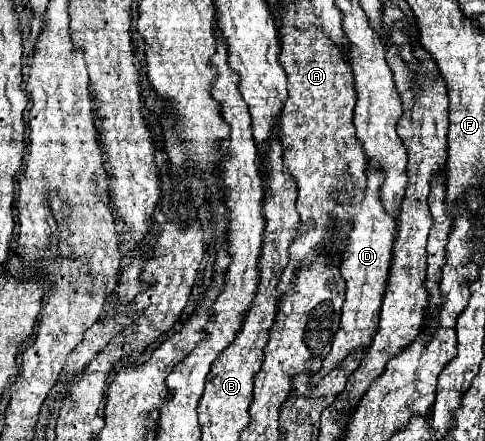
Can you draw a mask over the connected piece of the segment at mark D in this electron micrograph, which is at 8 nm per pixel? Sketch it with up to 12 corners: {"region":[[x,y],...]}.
{"region":[[367,190],[343,254],[347,282],[333,348],[315,382],[369,346],[391,266],[397,222]]}

